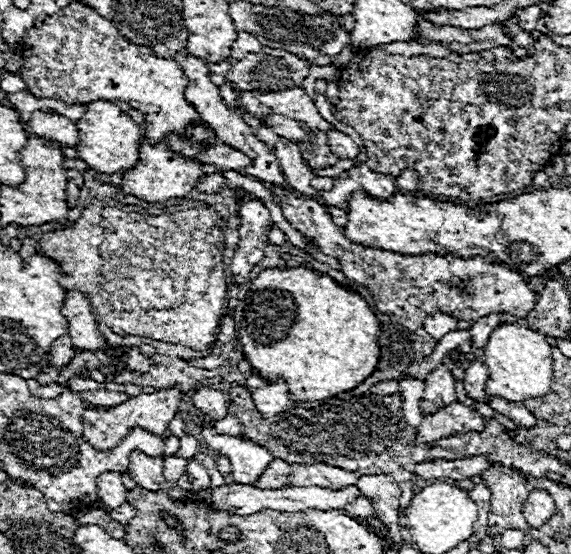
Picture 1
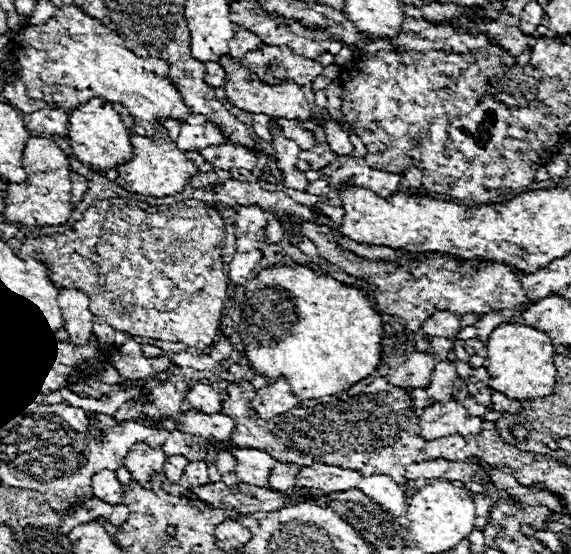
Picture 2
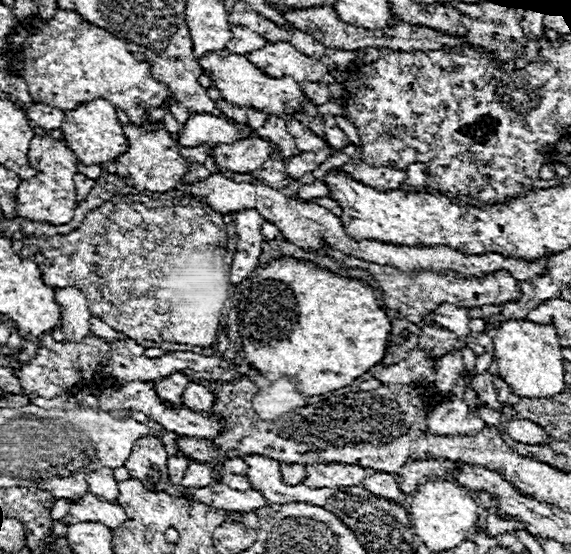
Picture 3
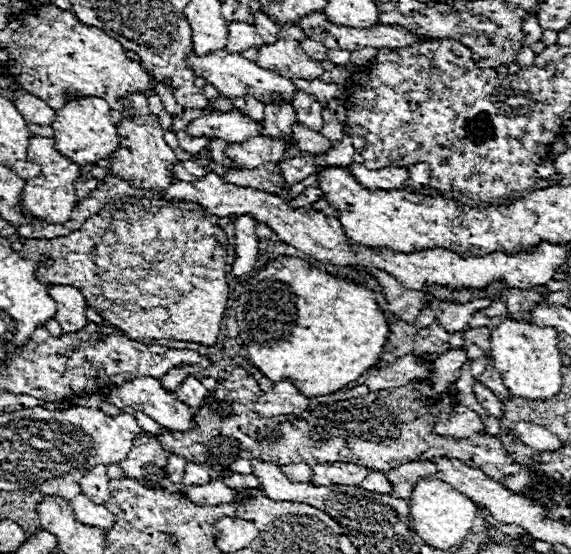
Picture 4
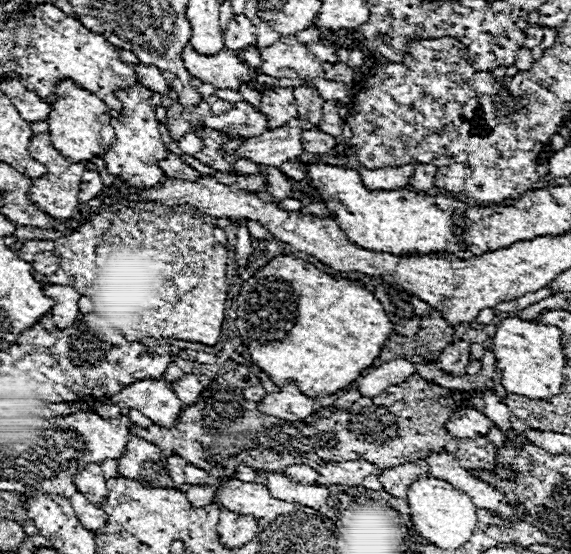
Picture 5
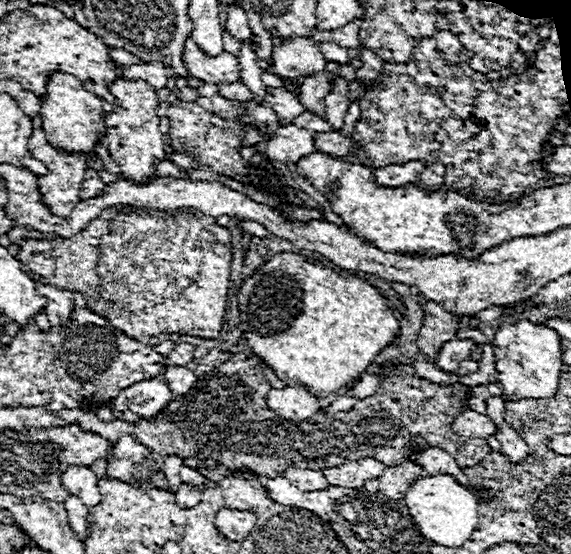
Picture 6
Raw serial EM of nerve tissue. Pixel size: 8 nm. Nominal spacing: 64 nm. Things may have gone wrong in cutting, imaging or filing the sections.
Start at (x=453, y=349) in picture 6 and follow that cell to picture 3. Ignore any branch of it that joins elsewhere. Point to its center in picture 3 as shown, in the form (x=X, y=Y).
(x=450, y=369)

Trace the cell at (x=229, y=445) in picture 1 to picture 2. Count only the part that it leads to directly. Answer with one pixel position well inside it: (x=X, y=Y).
(x=254, y=466)

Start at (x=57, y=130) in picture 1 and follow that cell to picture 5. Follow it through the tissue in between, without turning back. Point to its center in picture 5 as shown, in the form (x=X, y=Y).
(x=32, y=109)

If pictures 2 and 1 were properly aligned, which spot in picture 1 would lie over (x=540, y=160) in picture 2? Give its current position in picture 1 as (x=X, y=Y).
(x=540, y=160)

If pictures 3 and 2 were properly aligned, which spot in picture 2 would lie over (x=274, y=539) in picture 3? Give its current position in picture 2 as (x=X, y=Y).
(x=273, y=537)

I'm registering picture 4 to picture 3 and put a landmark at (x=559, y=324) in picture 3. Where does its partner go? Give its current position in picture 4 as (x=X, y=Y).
(x=555, y=326)

